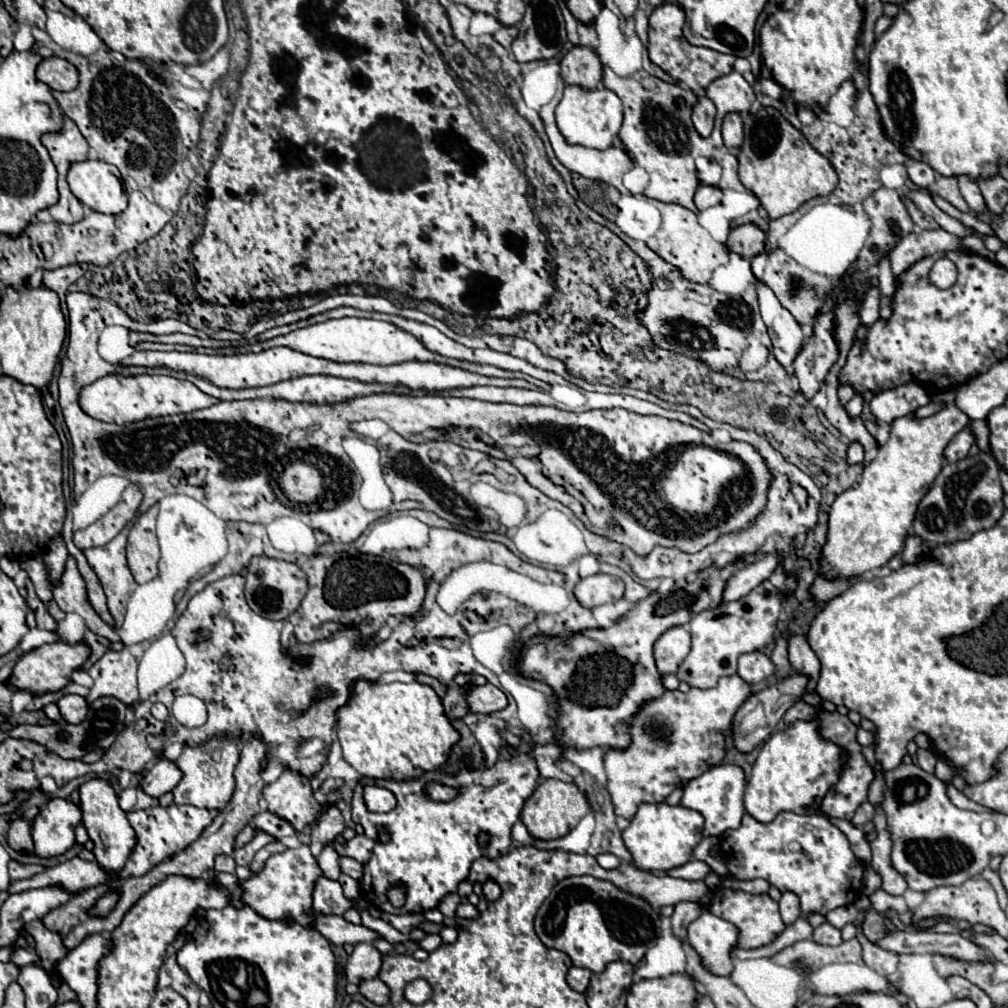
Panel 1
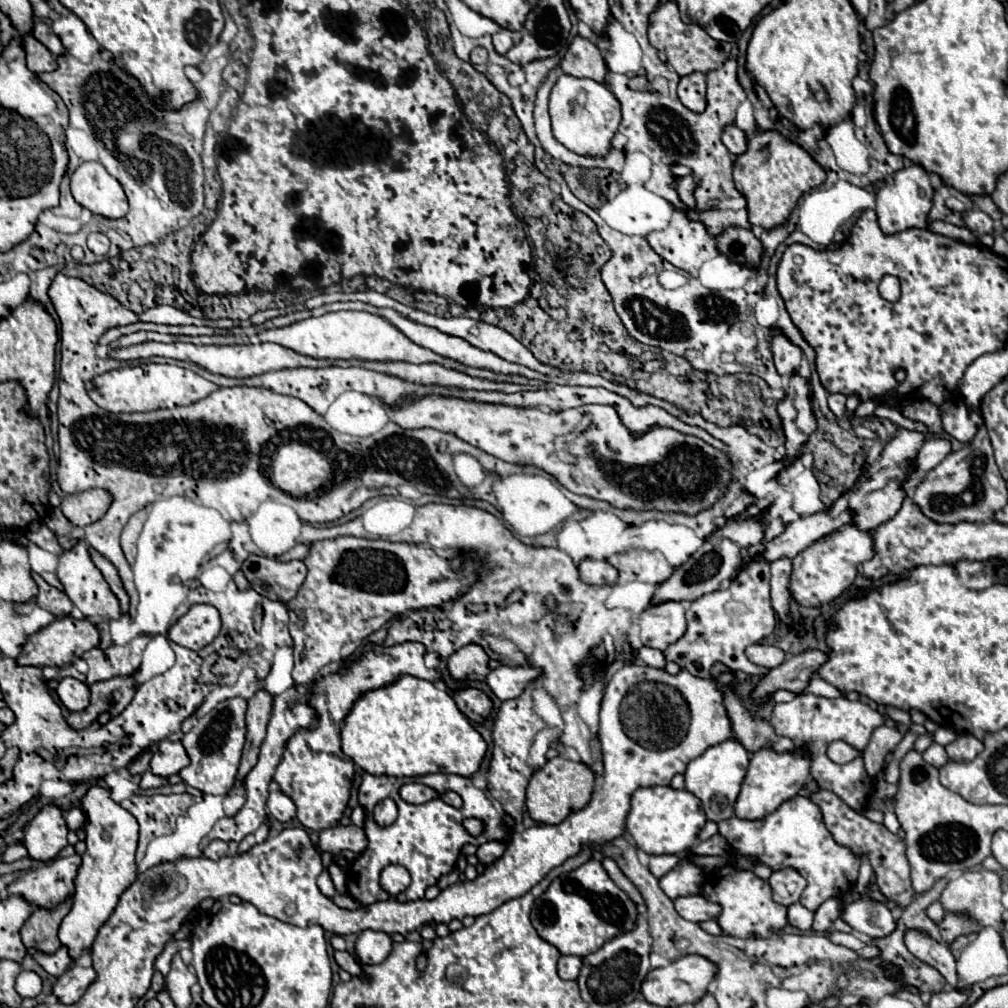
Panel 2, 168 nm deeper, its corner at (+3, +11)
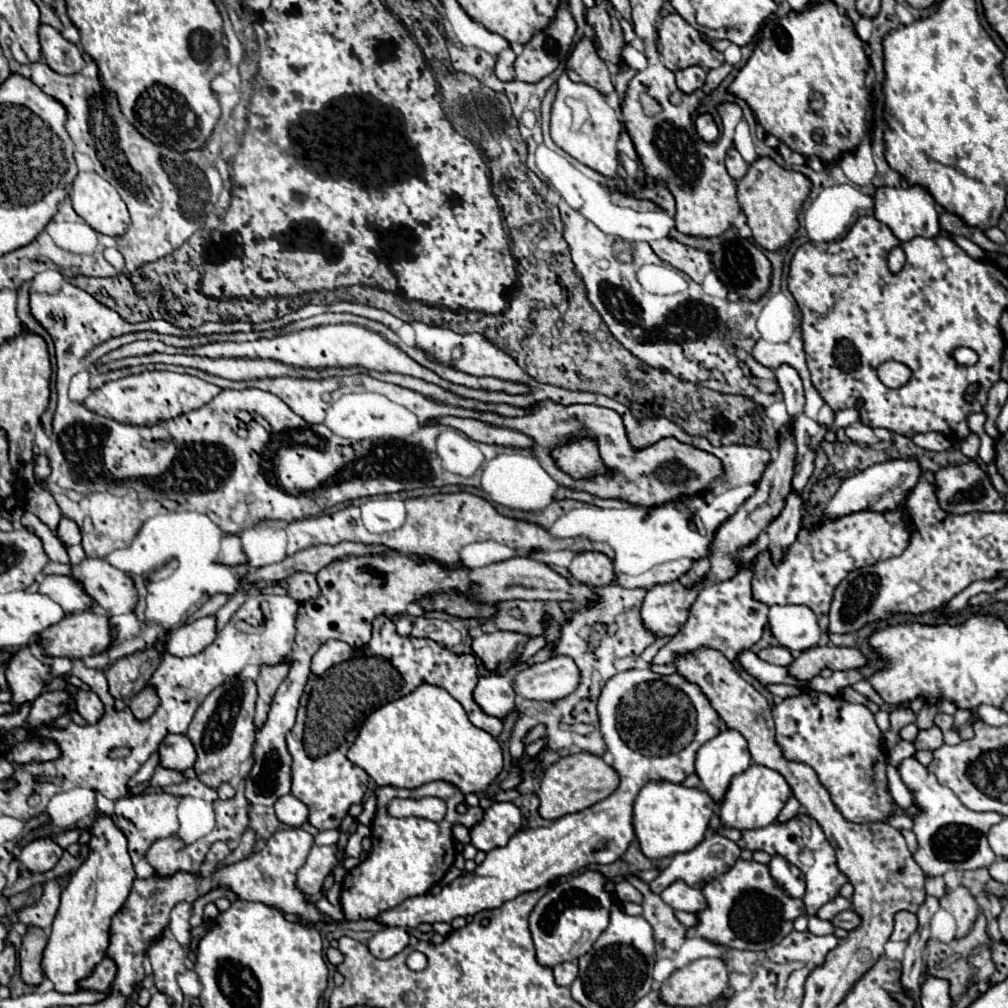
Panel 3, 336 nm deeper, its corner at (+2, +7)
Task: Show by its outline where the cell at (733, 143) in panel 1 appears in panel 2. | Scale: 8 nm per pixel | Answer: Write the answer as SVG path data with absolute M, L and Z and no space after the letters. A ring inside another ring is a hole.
M727 124L725 126L725 132L721 134L721 140L723 144L727 146L727 150L731 154L743 154L745 148L747 148L747 138L745 138L745 132L741 128L737 128L737 124Z

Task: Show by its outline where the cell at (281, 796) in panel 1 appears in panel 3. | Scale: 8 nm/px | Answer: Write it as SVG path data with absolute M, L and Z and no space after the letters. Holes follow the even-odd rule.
M378 616L374 620L372 642L362 648L350 648L340 640L328 640L322 644L312 660L312 674L308 676L300 700L296 724L286 736L288 750L294 758L292 794L310 808L308 822L318 830L338 828L342 818L348 814L348 808L362 802L370 776L362 768L354 766L346 758L346 752L354 744L358 730L370 712L410 694L420 684L444 688L462 704L474 726L498 738L502 722L484 714L476 706L472 698L476 682L478 658L474 654L454 654L430 638L400 636L394 622L386 616ZM304 740L310 742L310 750L318 750L318 756L308 756Z

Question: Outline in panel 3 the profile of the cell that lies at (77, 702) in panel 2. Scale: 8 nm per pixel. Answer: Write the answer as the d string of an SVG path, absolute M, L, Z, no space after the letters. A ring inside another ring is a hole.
M78 690L78 692L76 692L76 710L80 712L80 716L82 716L88 724L96 724L96 722L102 718L104 704L102 704L102 700L100 700L94 692Z

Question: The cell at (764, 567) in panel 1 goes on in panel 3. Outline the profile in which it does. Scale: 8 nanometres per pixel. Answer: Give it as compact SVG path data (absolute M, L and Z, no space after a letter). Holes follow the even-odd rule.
M914 458L912 460L888 460L882 464L874 464L874 466L866 468L864 472L842 482L840 490L826 504L826 514L830 518L838 518L838 516L846 516L846 514L858 512L858 510L874 510L874 512L892 510L918 484L920 474L922 474L922 470Z

